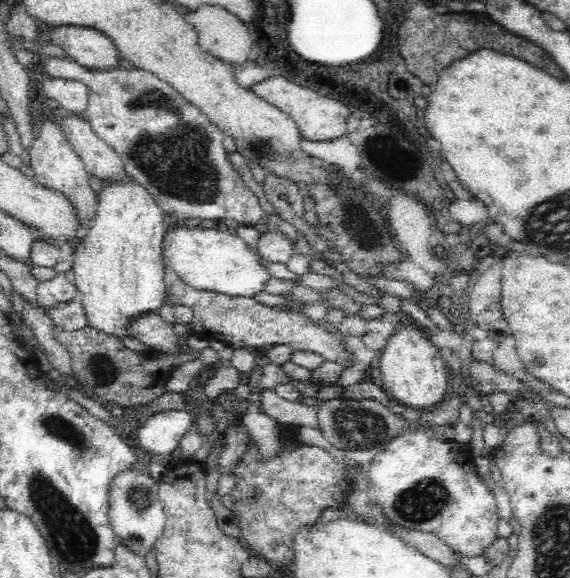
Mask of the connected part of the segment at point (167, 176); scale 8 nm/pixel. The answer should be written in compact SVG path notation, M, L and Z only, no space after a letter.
M67 55L46 58L41 68L46 77L74 79L88 87L88 104L82 113L83 117L92 125L94 132L120 156L125 164L125 172L151 194L165 214L171 214L173 221L178 218L200 218L204 224L214 224L222 218L232 218L242 226L268 226L269 214L262 210L258 197L232 167L222 145L225 134L172 85L160 80L154 73L136 67L129 70L119 67L90 70Z

